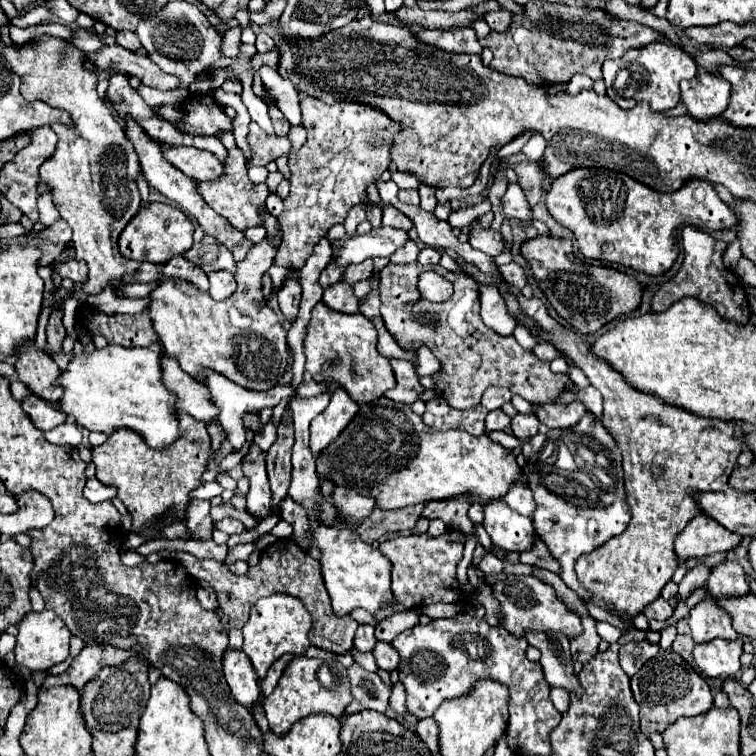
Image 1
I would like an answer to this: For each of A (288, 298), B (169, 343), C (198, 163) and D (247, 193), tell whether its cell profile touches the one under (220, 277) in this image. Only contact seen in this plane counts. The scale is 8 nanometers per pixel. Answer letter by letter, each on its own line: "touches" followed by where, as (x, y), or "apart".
A: apart
B: touches (225, 298)
C: apart
D: apart

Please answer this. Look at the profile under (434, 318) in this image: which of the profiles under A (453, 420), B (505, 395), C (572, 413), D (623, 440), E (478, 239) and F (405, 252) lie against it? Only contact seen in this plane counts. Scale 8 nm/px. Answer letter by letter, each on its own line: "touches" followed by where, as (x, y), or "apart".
A: touches (457, 408)
B: touches (498, 386)
C: touches (545, 402)
D: touches (475, 280)
E: apart
F: touches (402, 263)

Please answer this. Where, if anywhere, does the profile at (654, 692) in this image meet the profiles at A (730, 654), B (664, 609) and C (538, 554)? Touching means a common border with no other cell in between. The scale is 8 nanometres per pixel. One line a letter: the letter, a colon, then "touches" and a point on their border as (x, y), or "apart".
A: touches (700, 673)
B: apart
C: apart

